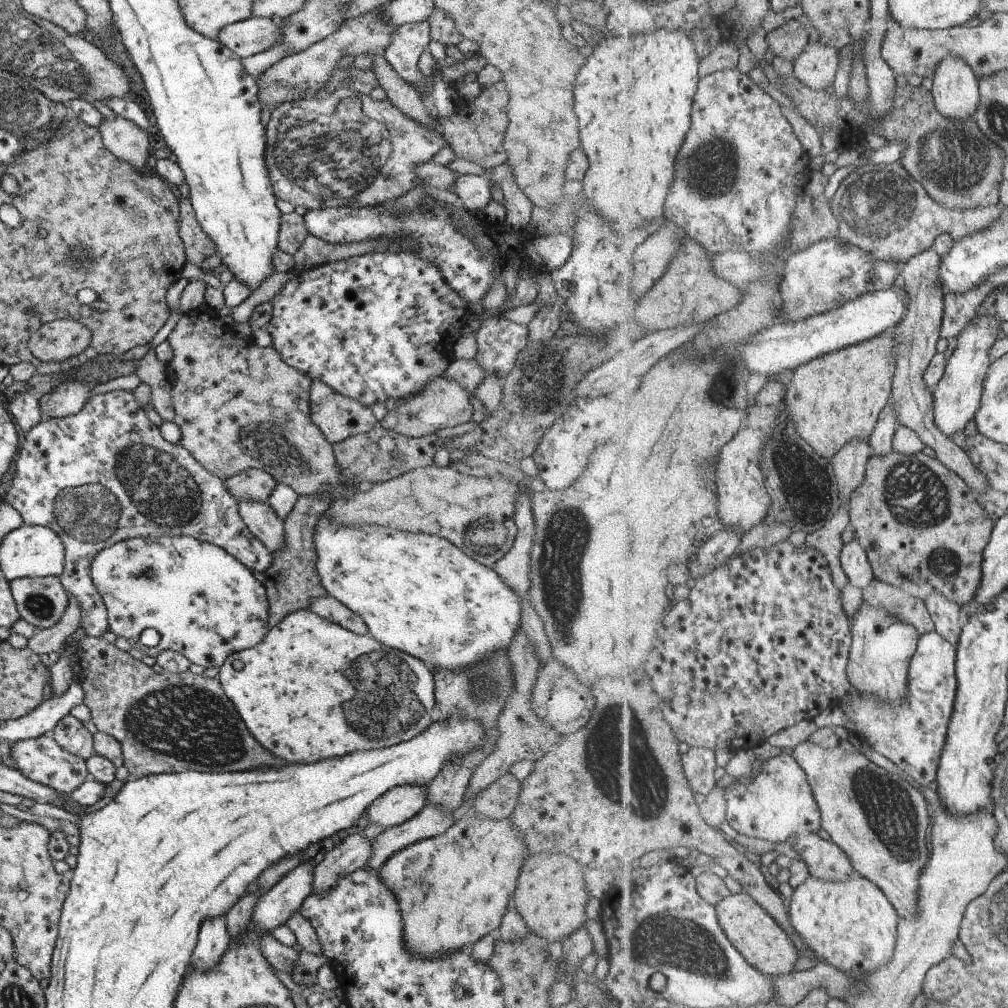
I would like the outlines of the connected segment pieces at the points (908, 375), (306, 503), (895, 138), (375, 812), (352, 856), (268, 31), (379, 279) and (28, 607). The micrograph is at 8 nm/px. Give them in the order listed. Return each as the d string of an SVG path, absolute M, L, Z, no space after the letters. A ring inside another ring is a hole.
M934 247L913 256L909 262L903 263L900 271L904 282L902 287L908 296L907 314L898 325L895 332L895 376L893 376L892 401L899 408L900 426L907 426L919 434L919 438L925 445L936 452L937 459L959 474L974 492L987 492L989 480L987 476L973 464L968 453L965 453L952 438L945 436L934 420L934 392L925 383L925 372L927 372L931 360L937 353L937 340L941 337L942 325L946 314L945 293L941 288L941 266L940 256Z
M299 496L292 511L283 519L283 546L275 552L270 552L271 564L263 572L266 580L263 583L266 589L266 596L273 602L273 608L269 608L267 617L268 628L279 624L279 621L290 612L309 608L311 598L325 598L326 590L321 586L317 568L315 566L317 554L313 546L312 534L316 518L328 508L332 501L329 496ZM289 588L293 588L293 594L289 594ZM287 602L291 606L287 606Z
M899 86L895 90L895 108L889 116L879 122L877 134L881 134L889 143L901 143L906 147L902 152L901 162L909 174L920 184L927 182L929 195L937 202L943 202L951 208L973 209L976 206L989 207L1000 203L1001 182L1004 180L1003 150L995 144L994 138L986 136L975 120L969 122L955 122L941 116L934 105L932 92L923 86Z
M403 784L403 786L389 788L367 808L369 824L376 824L387 830L409 820L425 805L425 798L427 798L425 787L425 785L422 787Z
M362 832L348 835L335 848L327 848L312 872L312 892L326 893L339 877L363 867L370 857L371 840Z
M250 17L223 26L216 37L221 46L239 58L267 51L281 40L281 30L269 18Z
M376 250L346 260L307 268L307 270L303 270L299 274L289 276L284 288L281 288L281 291L277 292L268 304L271 306L271 316L265 330L271 337L270 347L281 356L281 360L287 362L295 370L305 372L311 380L321 380L331 390L335 390L341 396L347 396L351 400L357 400L359 404L363 404L367 408L370 408L371 404L375 404L375 402L382 404L387 398L393 398L397 402L403 401L407 399L407 396L419 392L433 378L443 375L447 366L453 360L450 355L451 346L454 340L459 337L459 332L468 316L463 298L459 294L455 294L455 290L451 290L447 286L447 282L441 278L441 270L437 266L429 264L427 260L419 258L413 252L401 252L401 250Z
M57 576L17 578L8 586L20 619L39 629L53 626L67 607L69 597Z

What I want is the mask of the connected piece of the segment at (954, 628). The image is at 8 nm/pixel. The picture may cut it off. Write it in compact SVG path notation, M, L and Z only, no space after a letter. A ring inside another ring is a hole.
M932 592L925 601L933 622L936 624L936 631L941 633L945 640L958 646L964 628L959 624L961 605L942 592Z

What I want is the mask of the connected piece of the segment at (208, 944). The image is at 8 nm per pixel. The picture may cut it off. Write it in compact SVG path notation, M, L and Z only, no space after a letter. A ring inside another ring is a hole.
M221 916L203 920L197 934L197 946L191 956L191 966L211 968L213 964L217 964L222 952L226 951L229 941L225 922Z

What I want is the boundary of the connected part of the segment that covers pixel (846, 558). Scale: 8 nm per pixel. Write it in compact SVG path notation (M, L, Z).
M856 537L843 548L841 561L851 584L861 589L867 589L875 580L873 564L869 560L867 550L863 548L863 544Z

